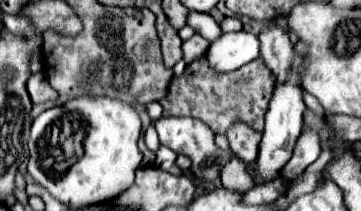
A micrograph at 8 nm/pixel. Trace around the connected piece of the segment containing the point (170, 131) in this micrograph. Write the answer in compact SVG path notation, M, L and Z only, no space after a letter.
M161 118L155 122L155 128L157 128L161 144L169 146L175 154L183 154L183 156L191 158L191 172L195 178L203 178L207 182L213 182L219 178L223 166L231 160L229 152L221 150L215 144L213 130L205 122L201 122L199 118Z

